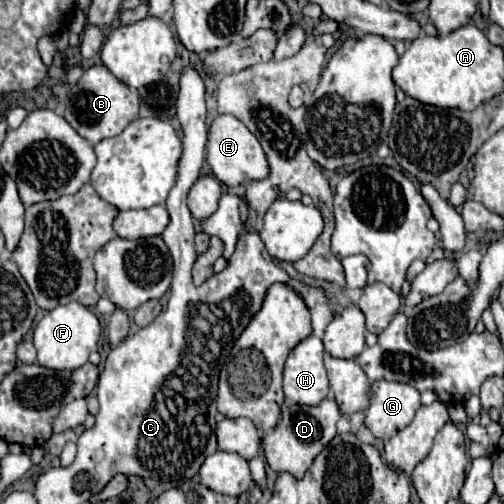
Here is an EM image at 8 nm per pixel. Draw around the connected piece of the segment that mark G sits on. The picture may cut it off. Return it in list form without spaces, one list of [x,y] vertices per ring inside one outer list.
[[[376,381],[370,389],[370,405],[364,411],[364,425],[382,441],[404,429],[420,407],[420,393],[406,383]]]

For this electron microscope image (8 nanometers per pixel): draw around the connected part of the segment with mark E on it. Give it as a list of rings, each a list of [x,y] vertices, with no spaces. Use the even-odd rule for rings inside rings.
[[[218,115],[212,121],[206,143],[206,163],[210,165],[212,173],[228,187],[236,187],[252,179],[264,179],[268,175],[268,163],[260,147],[260,141],[234,115]]]

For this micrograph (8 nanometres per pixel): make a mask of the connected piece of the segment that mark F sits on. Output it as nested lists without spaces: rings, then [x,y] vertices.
[[[76,301],[60,305],[48,311],[34,327],[34,347],[38,351],[38,365],[54,371],[78,369],[88,361],[88,355],[96,349],[98,339],[100,339],[100,323],[88,307]]]

